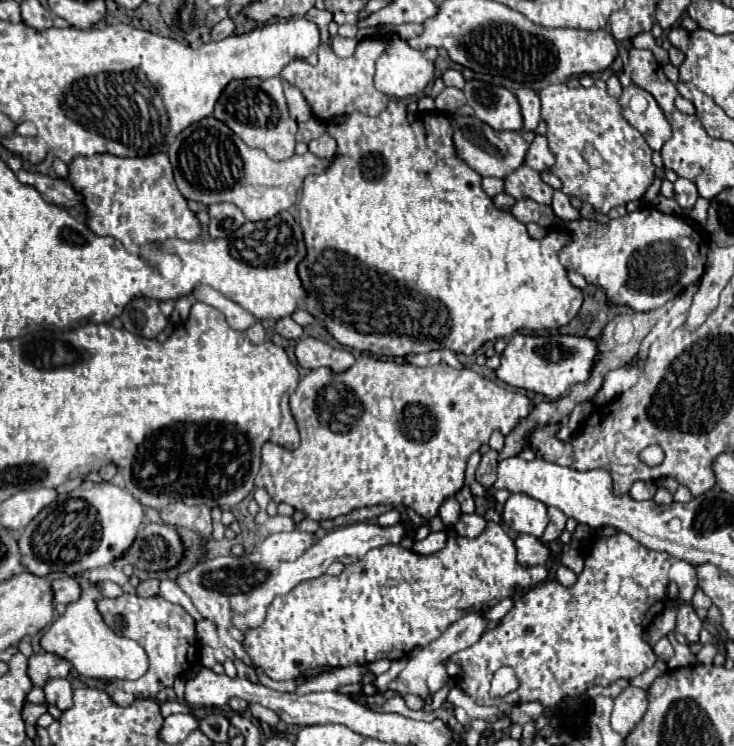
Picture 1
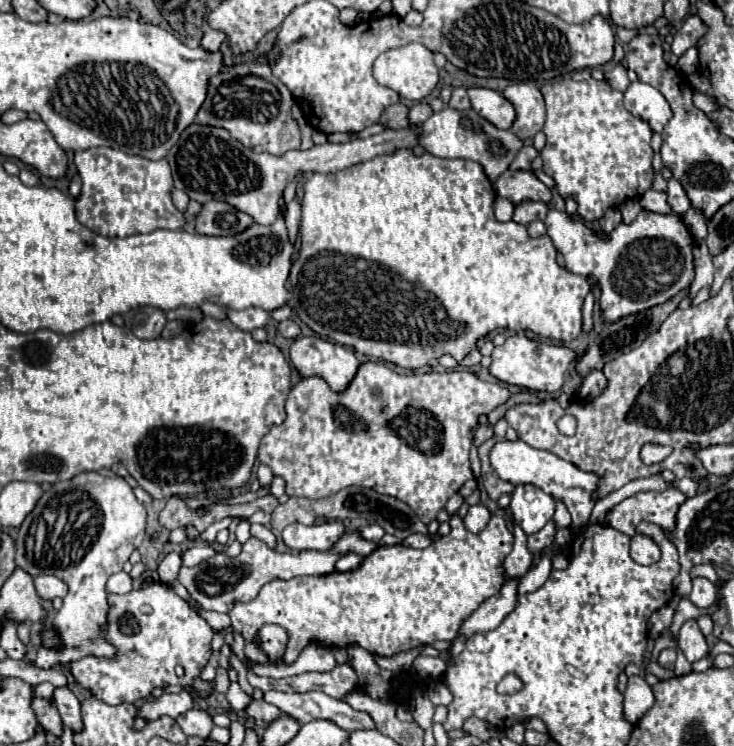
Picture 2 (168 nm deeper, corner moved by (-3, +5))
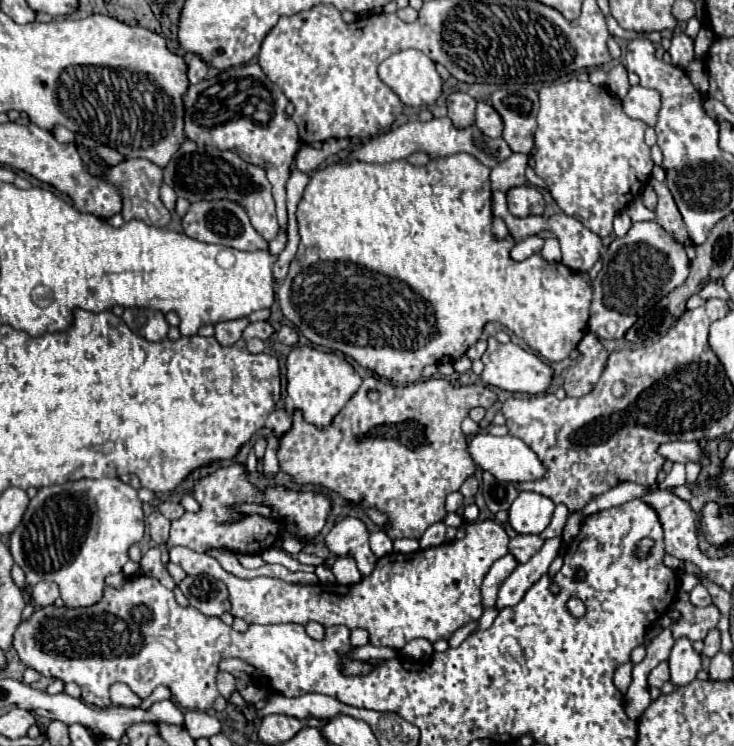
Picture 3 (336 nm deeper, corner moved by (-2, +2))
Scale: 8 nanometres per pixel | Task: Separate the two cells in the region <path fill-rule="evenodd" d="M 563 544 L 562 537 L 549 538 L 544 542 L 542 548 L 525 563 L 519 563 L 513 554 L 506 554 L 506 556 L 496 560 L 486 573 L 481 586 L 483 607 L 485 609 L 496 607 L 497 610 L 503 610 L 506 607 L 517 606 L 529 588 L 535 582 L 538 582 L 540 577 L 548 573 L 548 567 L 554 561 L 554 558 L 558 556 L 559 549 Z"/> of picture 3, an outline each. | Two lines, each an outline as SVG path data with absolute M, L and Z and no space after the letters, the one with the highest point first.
M562 537L549 538L528 562L519 563L498 589L495 603L497 610L517 606L529 588L538 582L540 577L548 573L548 567L558 556L563 544Z
M506 554L506 556L502 556L492 564L481 586L482 604L485 609L495 607L500 585L512 574L518 564L519 562L513 554Z

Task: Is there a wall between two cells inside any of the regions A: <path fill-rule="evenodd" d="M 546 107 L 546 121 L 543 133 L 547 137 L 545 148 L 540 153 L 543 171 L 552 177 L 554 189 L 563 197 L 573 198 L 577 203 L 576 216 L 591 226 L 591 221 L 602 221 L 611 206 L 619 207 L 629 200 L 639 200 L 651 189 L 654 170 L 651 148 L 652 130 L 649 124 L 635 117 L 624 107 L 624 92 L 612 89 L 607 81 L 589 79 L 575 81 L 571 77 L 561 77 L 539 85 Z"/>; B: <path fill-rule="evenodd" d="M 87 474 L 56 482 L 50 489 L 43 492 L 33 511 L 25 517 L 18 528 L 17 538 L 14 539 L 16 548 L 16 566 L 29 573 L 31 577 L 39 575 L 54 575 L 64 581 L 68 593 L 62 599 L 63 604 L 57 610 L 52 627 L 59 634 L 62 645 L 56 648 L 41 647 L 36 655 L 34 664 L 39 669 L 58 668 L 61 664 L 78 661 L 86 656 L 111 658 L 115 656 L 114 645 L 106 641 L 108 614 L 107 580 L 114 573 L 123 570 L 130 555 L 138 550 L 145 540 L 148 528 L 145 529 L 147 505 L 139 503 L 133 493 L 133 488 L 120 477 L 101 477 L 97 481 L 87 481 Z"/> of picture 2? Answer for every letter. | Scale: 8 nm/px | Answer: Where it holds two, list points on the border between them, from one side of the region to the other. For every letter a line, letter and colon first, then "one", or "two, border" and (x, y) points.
A: one
B: one

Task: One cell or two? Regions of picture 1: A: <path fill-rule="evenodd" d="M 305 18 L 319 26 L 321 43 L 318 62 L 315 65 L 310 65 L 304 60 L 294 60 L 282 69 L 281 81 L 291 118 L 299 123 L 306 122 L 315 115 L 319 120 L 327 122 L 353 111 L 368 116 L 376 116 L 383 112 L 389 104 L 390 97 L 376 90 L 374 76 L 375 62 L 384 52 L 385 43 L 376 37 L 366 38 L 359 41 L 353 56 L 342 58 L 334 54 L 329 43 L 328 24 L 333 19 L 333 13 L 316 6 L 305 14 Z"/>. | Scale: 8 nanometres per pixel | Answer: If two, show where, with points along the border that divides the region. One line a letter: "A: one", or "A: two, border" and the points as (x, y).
A: two, border (281, 79), (289, 81), (301, 92), (313, 114)

